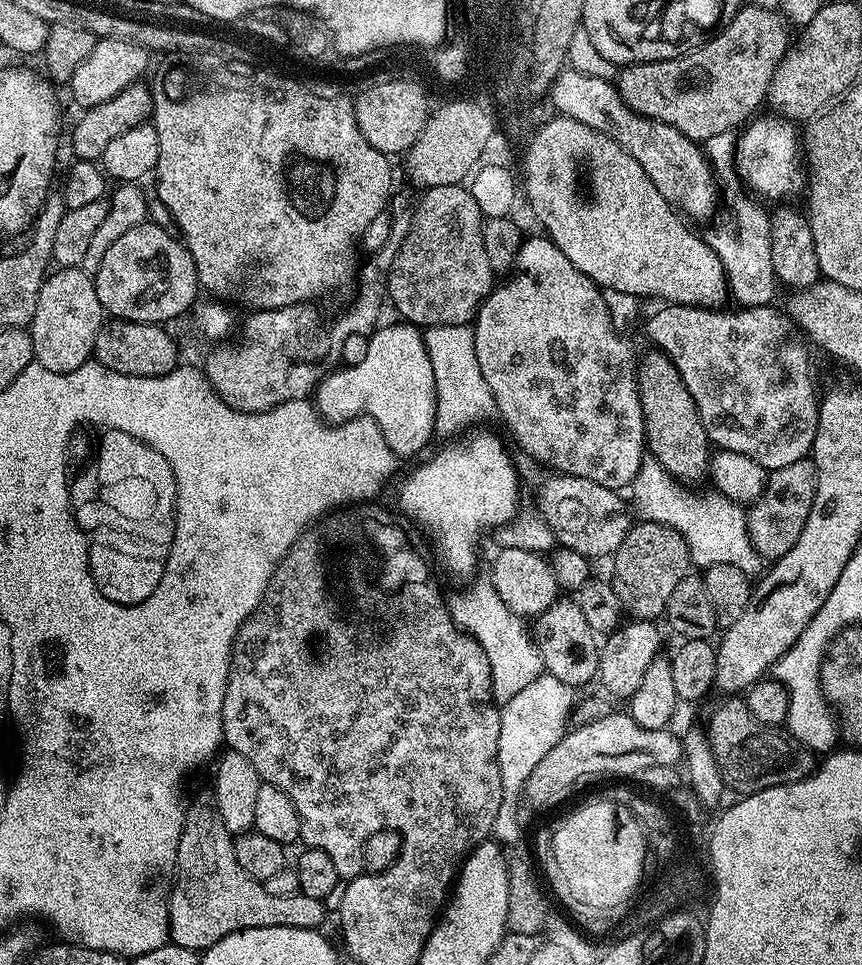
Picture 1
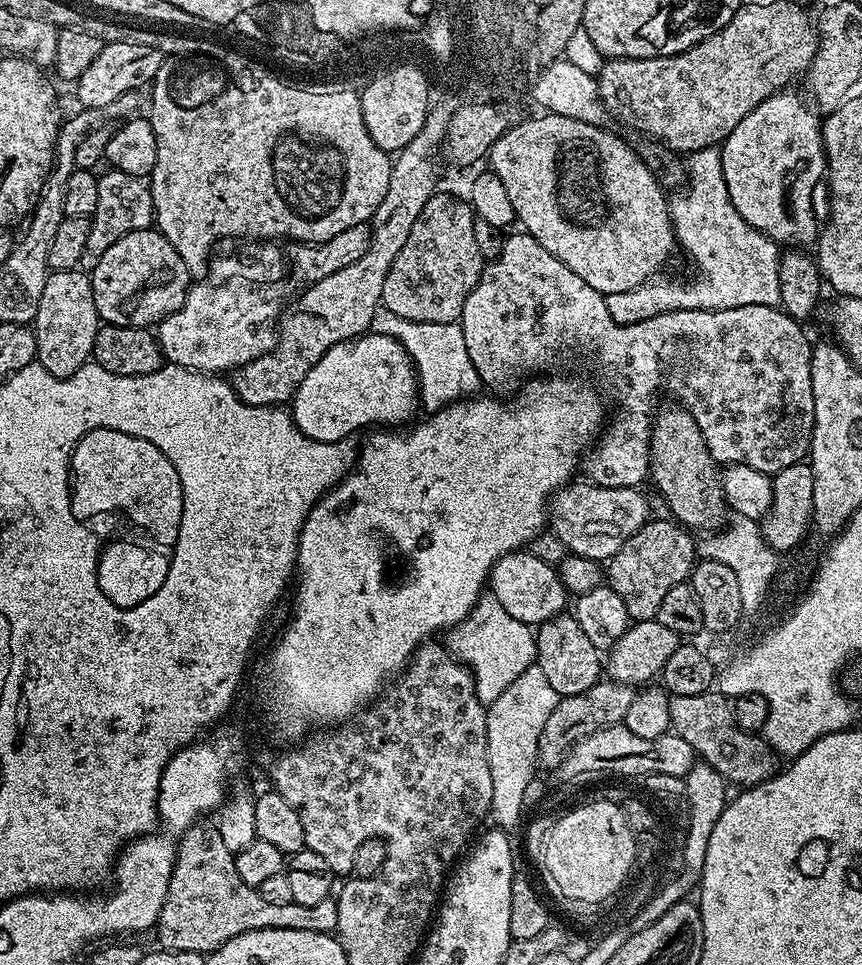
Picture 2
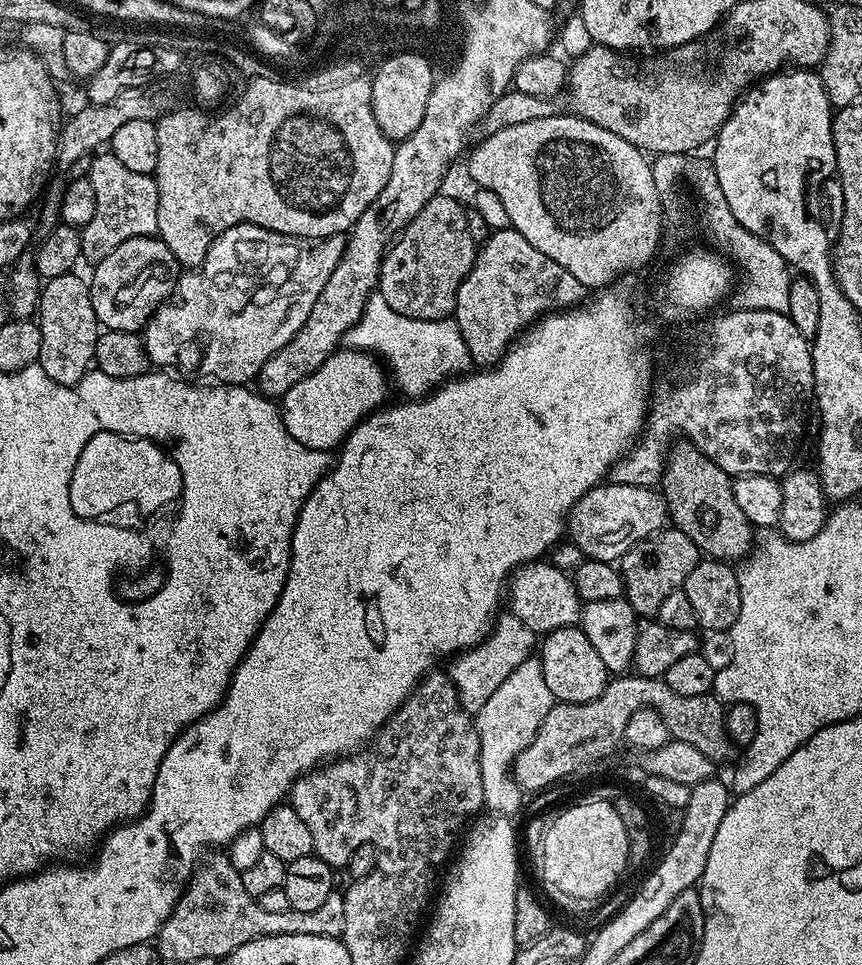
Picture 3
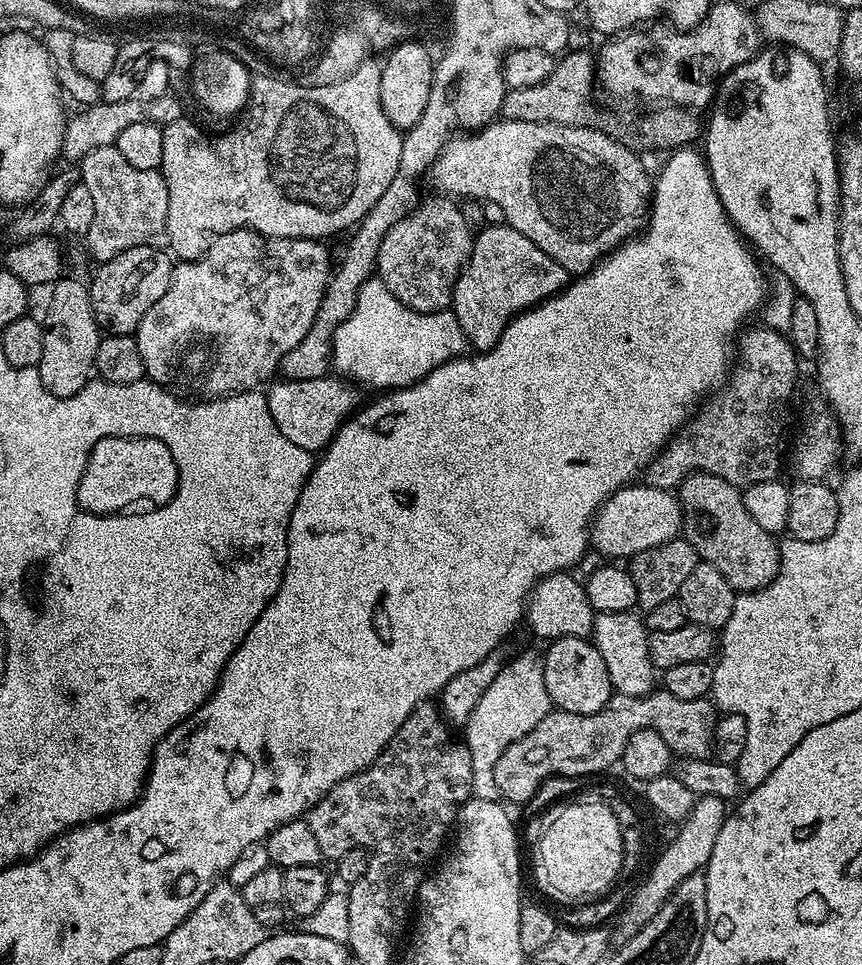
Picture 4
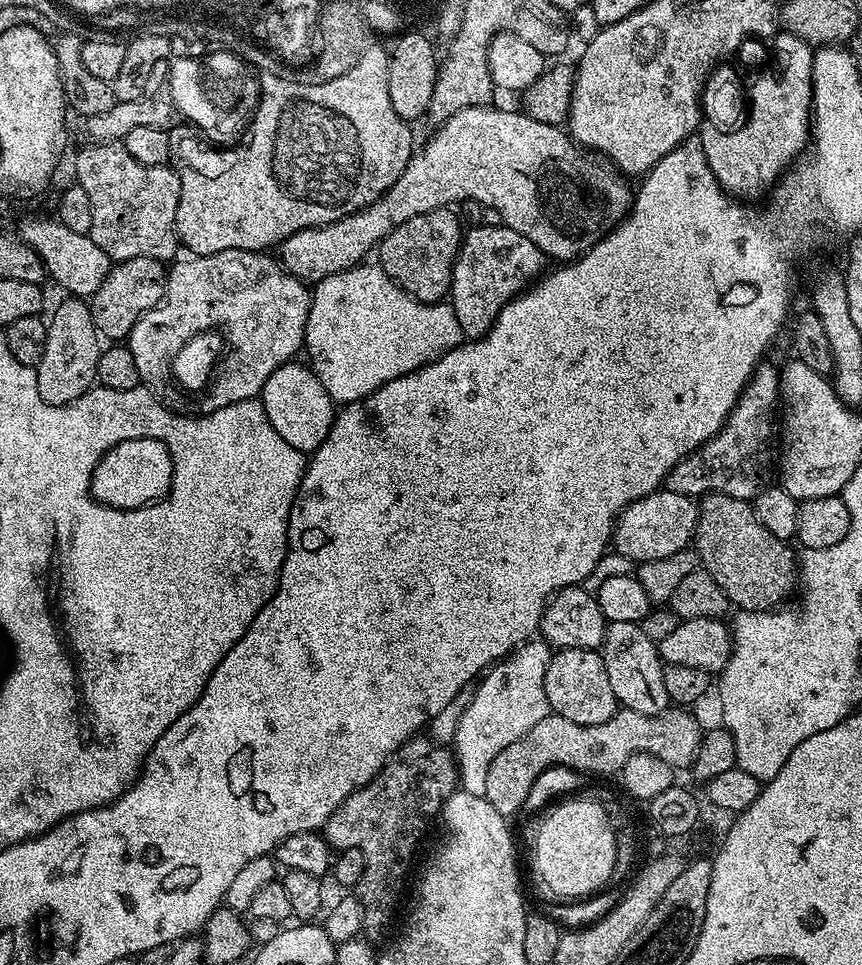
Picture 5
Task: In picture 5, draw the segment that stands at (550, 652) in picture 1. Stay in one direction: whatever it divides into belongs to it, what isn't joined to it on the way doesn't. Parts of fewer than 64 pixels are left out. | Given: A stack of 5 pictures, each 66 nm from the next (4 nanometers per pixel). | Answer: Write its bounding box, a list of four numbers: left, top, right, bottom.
[546,648,618,726]

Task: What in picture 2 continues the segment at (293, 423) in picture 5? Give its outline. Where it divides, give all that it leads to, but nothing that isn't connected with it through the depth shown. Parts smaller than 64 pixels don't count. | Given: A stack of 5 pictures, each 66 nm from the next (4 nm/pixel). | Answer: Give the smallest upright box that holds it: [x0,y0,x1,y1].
[290,332,420,444]

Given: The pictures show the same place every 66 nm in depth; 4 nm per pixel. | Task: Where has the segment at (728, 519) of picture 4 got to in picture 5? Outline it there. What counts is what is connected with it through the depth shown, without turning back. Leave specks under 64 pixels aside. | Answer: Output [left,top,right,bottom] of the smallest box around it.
[694,492,798,612]

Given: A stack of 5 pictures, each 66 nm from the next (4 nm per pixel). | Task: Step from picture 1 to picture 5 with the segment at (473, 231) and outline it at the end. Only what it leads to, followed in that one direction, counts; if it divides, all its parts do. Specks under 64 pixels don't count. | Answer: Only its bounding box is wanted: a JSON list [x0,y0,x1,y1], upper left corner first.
[378,207,461,304]

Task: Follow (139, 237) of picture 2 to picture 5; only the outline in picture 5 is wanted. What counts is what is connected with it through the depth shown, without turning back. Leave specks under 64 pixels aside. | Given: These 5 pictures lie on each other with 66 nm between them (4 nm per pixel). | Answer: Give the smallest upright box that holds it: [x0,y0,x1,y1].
[90,256,165,342]

